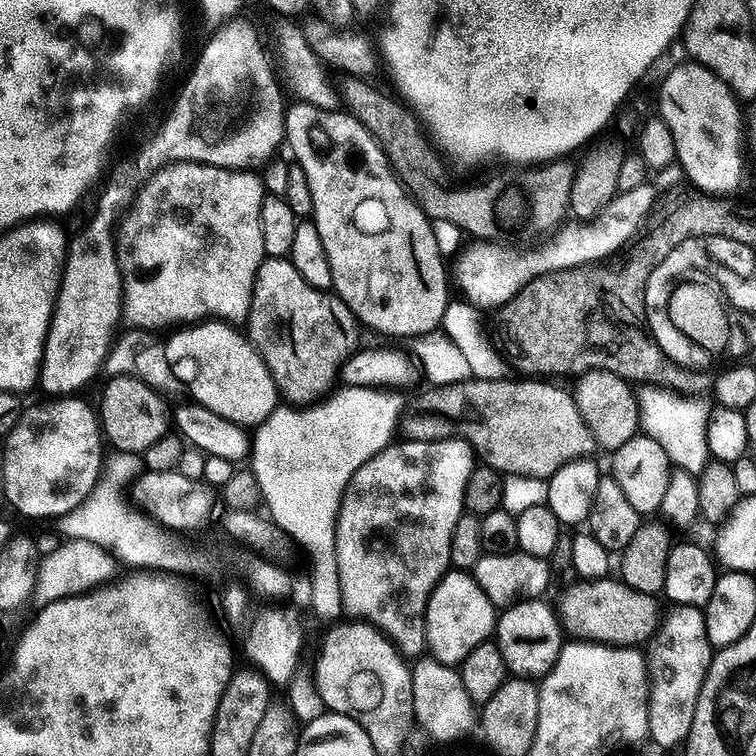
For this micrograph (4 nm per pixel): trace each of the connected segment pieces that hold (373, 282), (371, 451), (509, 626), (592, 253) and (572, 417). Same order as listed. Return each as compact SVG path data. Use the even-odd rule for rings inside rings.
M293 103L291 107L285 111L284 114L284 135L286 137L287 147L292 147L292 156L291 159L302 166L302 170L306 174L306 182L310 186L310 198L312 199L312 214L311 219L318 226L318 234L322 237L322 250L326 250L326 262L330 262L330 274L332 275L332 286L331 291L335 293L335 295L340 297L342 302L346 302L346 306L356 315L357 321L361 325L364 324L368 328L373 328L376 332L381 332L384 336L405 336L405 338L411 338L414 336L421 336L422 334L426 334L427 332L437 331L443 325L444 322L444 311L446 310L446 306L450 303L450 295L448 296L448 280L450 284L450 272L447 268L444 269L444 264L446 264L445 257L441 256L440 251L438 250L438 242L434 242L434 232L432 230L432 221L428 219L427 214L421 210L421 208L416 205L415 200L412 199L411 196L408 195L404 190L404 185L400 183L399 179L391 171L389 171L390 165L384 156L384 152L380 149L380 144L376 141L371 134L365 130L361 126L361 124L353 118L347 111L344 110L333 110L328 111L326 109L319 109L318 106L308 105L303 103Z
M340 386L311 406L277 406L251 437L250 469L260 487L263 507L268 507L267 515L292 539L293 545L300 547L301 544L304 547L308 564L312 567L308 572L308 604L320 620L336 622L344 612L336 557L336 519L342 494L358 466L393 443L398 430L398 419L405 407L400 396L403 395L396 390Z
M547 599L523 600L517 604L511 604L509 608L503 609L496 618L496 630L494 639L498 650L502 650L502 662L509 670L509 673L516 678L527 678L539 681L558 662L558 654L566 643L565 633L561 629L557 611L553 605L547 604Z
M576 220L565 221L550 237L543 239L542 244L532 248L517 249L496 240L473 239L468 242L470 244L465 243L460 252L462 262L452 270L463 299L479 308L498 308L511 301L525 285L542 274L600 261L596 244L588 244L588 232L580 232L579 224Z
M469 378L462 382L454 382L453 384L425 387L425 392L420 392L419 395L415 397L416 401L422 404L424 408L422 408L422 414L420 414L422 418L418 418L416 422L410 424L410 426L412 426L412 440L430 442L431 440L447 440L457 436L459 439L468 441L468 445L472 447L473 453L475 453L479 459L481 456L481 458L484 459L481 461L483 461L487 467L493 468L495 472L501 473L505 477L522 475L547 481L548 477L553 476L562 466L566 466L566 462L591 457L593 455L592 451L596 452L598 447L590 430L578 412L578 406L575 405L573 393L569 391L569 389L567 392L564 388L555 388L555 386L552 385L555 383L549 382L547 379L539 379L540 380L511 380L511 378L505 378L502 380L478 380Z

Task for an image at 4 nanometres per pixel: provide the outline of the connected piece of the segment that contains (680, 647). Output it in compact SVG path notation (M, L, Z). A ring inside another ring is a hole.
M678 604L663 613L659 627L646 648L648 666L648 731L647 735L660 748L683 745L694 722L698 694L714 655L712 643L706 638L706 622L701 609Z

